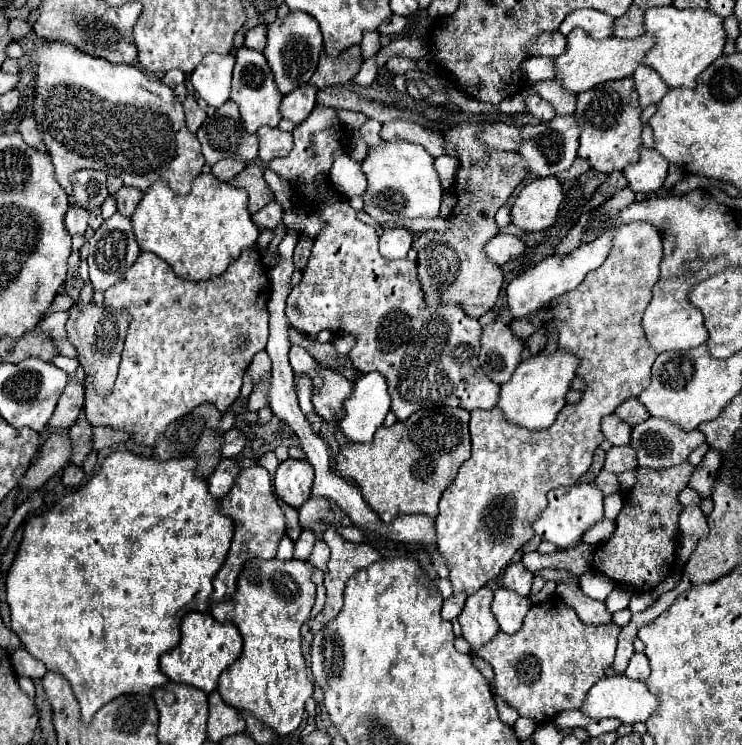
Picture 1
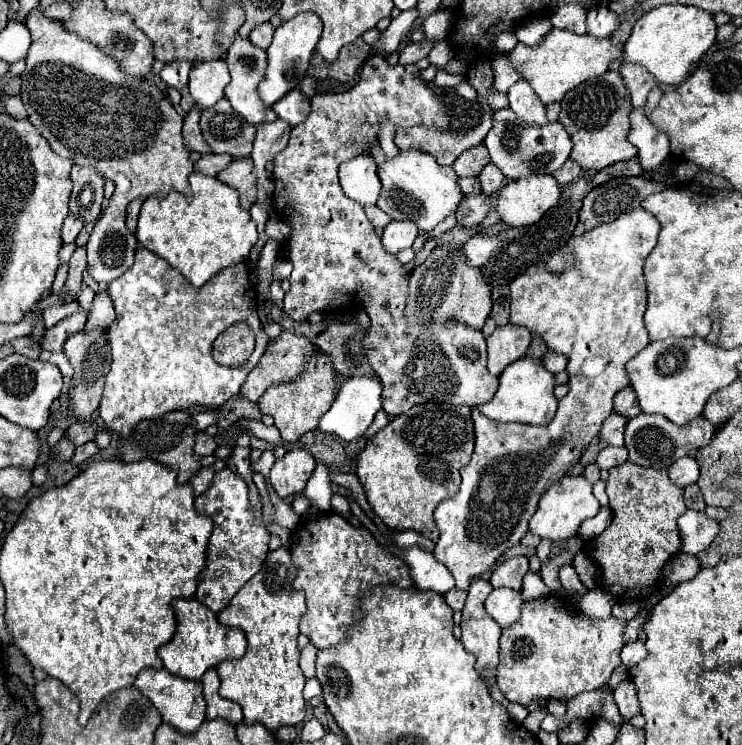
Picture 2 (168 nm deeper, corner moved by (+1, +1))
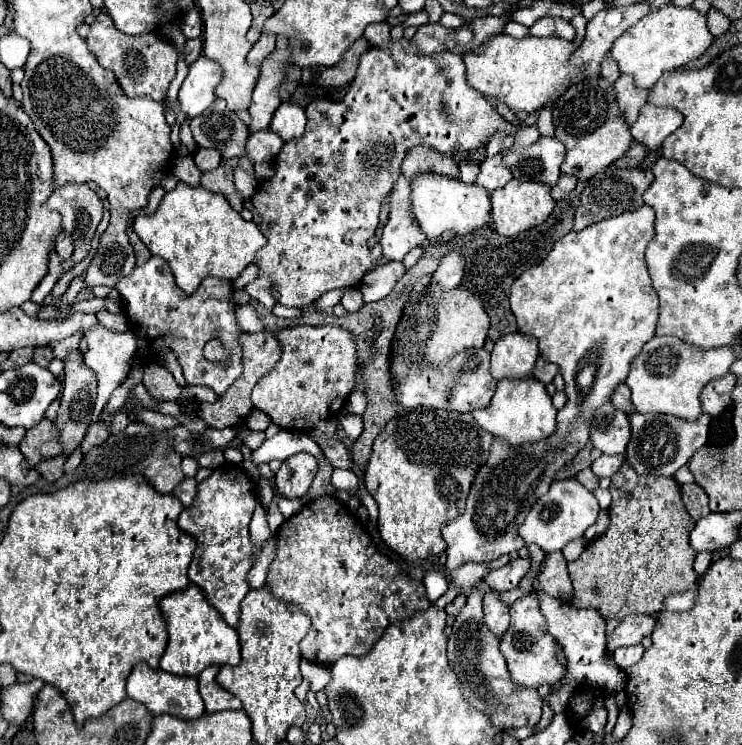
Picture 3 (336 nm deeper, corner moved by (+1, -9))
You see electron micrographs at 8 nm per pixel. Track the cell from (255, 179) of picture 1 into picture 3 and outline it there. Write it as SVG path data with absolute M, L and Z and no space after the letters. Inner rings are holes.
M219 165L217 169L203 173L201 187L205 187L207 191L215 191L215 193L225 195L235 211L243 209L245 199L241 197L241 193L233 185L233 167L231 165Z

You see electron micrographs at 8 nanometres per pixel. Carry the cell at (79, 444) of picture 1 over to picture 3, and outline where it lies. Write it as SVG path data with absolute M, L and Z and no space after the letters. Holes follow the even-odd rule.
M59 455L59 457L53 457L53 459L43 459L35 469L47 479L47 481L57 481L61 475L63 475L63 465L65 465L67 457L65 455Z

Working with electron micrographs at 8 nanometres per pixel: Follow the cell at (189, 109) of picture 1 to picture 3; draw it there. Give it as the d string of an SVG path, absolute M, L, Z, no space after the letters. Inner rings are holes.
M197 149L197 153L193 155L195 159L195 165L205 173L205 171L213 171L215 167L219 167L221 163L221 155L219 151L213 151L213 149Z

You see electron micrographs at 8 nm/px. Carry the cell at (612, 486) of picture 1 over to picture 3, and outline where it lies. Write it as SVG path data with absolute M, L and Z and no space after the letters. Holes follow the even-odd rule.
M583 469L583 471L579 471L579 473L575 475L575 479L577 479L581 485L585 485L589 491L595 491L595 489L599 487L599 479L595 477L595 473L593 473L591 469Z

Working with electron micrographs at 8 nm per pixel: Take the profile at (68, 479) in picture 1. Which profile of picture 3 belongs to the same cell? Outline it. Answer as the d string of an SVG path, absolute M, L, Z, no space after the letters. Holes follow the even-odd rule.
M97 421L85 435L83 443L81 443L81 451L91 451L93 447L97 447L99 443L105 443L105 439L109 437L109 429L107 429L107 421Z

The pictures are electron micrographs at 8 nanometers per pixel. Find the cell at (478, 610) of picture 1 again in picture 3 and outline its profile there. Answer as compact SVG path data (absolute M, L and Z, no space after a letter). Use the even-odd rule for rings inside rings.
M471 589L465 607L453 623L453 633L449 637L447 657L457 675L463 681L463 695L471 707L491 717L493 725L499 729L507 727L535 727L541 719L541 697L535 689L517 687L509 679L505 657L499 651L499 637L493 635L483 625L483 591Z

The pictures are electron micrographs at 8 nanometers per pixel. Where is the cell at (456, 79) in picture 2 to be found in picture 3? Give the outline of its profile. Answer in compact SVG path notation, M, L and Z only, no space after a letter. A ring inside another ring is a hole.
M501 33L483 43L481 55L465 53L463 59L467 63L467 83L483 95L497 97L509 109L525 111L531 115L537 109L543 109L545 105L557 101L565 93L565 89L569 89L583 77L585 69L573 67L569 63L575 49L577 43L557 37L515 39Z

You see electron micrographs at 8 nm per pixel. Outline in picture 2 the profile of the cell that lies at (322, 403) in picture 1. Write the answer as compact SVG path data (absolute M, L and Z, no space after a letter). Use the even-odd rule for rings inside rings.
M281 331L279 337L269 341L261 361L241 385L239 395L249 401L259 401L261 393L265 393L273 381L293 381L305 367L311 351L315 351L315 345L307 337Z

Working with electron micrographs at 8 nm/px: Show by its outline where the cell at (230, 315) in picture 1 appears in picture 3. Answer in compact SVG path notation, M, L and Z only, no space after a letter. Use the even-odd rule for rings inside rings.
M151 257L143 265L135 267L129 277L123 277L115 289L121 295L129 329L137 337L137 359L141 359L143 365L157 363L159 351L169 349L175 353L187 383L205 385L213 389L217 397L221 397L239 379L243 371L239 335L243 335L243 329L235 317L237 305L233 301L231 281L207 277L193 295L185 295L175 285L173 273L169 273L169 265L161 257ZM211 339L221 339L221 343L231 349L233 359L227 367L213 365L203 357L203 347Z

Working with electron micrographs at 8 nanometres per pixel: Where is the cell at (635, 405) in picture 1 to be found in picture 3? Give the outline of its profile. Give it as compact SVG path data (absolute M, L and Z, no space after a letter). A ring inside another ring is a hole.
M621 383L617 387L617 391L613 393L611 401L613 401L615 407L619 407L619 411L625 411L627 415L633 415L635 413L633 411L633 403L631 403L631 391L629 391L629 387L625 383Z

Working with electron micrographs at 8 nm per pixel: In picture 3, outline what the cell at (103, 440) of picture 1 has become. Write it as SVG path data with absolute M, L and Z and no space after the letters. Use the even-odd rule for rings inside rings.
M43 419L39 425L31 427L23 441L19 443L21 453L29 461L31 467L35 467L41 459L57 457L63 453L63 443L59 439L59 431L55 431L55 425L49 419Z

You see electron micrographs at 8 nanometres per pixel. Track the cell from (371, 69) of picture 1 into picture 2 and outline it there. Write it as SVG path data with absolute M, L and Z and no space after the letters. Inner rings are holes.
M411 9L411 11L401 11L397 17L391 19L389 27L383 31L381 35L381 43L379 47L373 51L373 53L383 53L383 55L389 55L393 51L399 49L403 37L407 37L413 21L417 17L417 9Z

